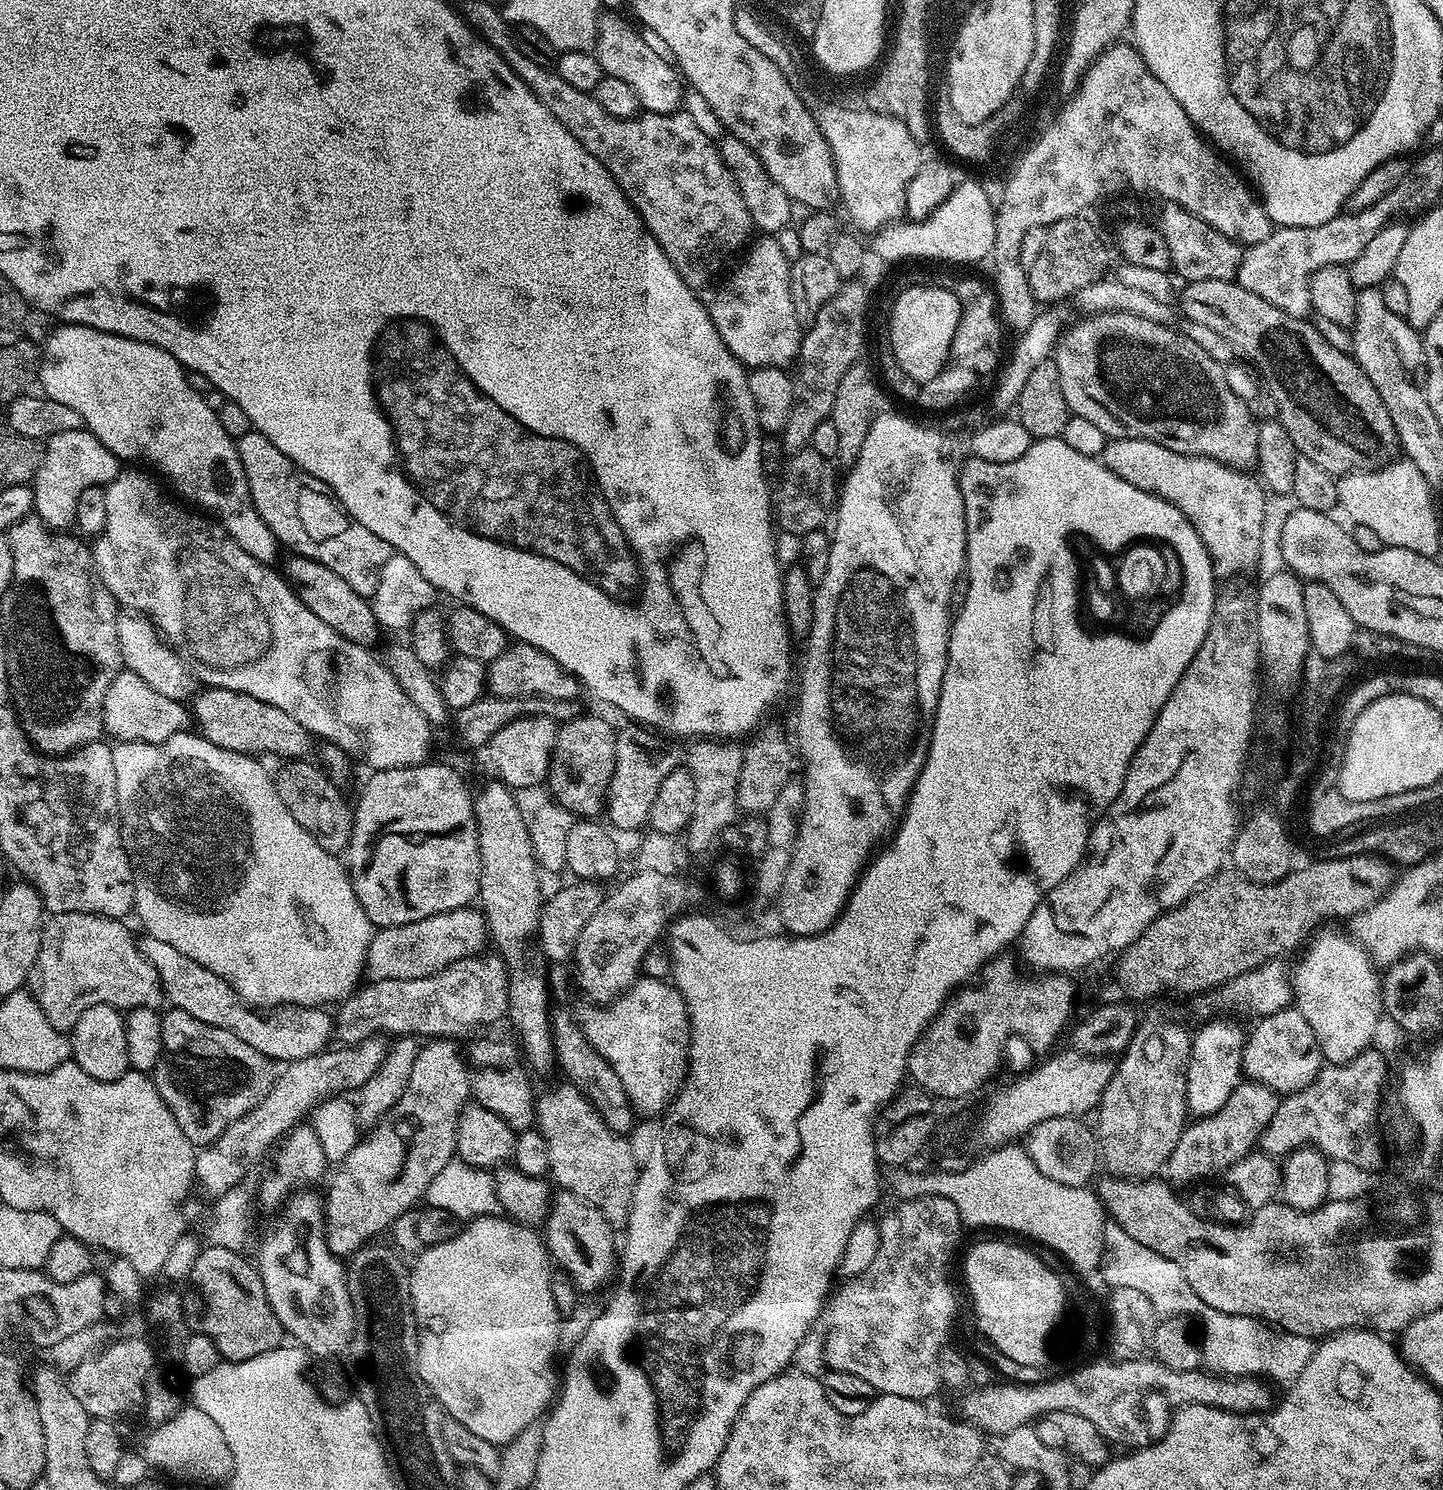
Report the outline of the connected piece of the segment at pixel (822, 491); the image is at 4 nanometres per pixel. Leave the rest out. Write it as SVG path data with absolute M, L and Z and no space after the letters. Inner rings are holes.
M804 446L801 452L787 457L782 471L779 473L780 493L774 496L774 516L779 527L788 532L814 532L825 527L824 519L829 519L830 509L838 496L838 476L833 461L818 454L811 446ZM829 507L829 508L828 508ZM781 524L781 525L780 525Z

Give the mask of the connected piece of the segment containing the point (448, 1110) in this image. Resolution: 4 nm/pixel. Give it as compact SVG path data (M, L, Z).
M432 1038L421 1047L420 1053L414 1058L414 1070L410 1070L410 1082L406 1086L406 1090L402 1094L402 1098L398 1098L398 1102L384 1115L377 1124L371 1125L368 1137L362 1142L354 1143L353 1149L346 1154L344 1160L335 1165L336 1173L332 1176L332 1181L328 1184L328 1197L322 1200L324 1206L324 1233L326 1234L326 1242L330 1246L333 1254L341 1258L351 1257L352 1253L359 1248L365 1247L369 1242L375 1241L379 1232L387 1233L391 1229L392 1223L399 1218L400 1215L411 1213L416 1207L415 1204L423 1201L427 1194L427 1187L430 1182L438 1174L442 1173L443 1167L453 1163L456 1156L456 1131L458 1130L458 1122L460 1121L460 1111L464 1105L469 1103L470 1093L472 1091L472 1081L470 1079L469 1065L466 1063L466 1056L463 1051L456 1049L457 1041L452 1038Z

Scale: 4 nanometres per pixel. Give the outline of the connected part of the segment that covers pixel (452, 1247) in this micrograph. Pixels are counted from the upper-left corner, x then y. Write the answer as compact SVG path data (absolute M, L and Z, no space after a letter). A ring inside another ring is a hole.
M500 1214L480 1216L469 1219L449 1240L443 1240L441 1244L427 1245L416 1258L416 1265L413 1263L410 1268L410 1294L412 1313L416 1319L416 1365L422 1382L426 1382L426 1386L436 1397L441 1409L451 1419L462 1422L462 1426L467 1426L474 1434L478 1434L478 1438L486 1438L486 1442L497 1446L510 1443L520 1431L545 1415L546 1409L553 1403L554 1389L558 1384L557 1373L556 1376L552 1373L552 1359L558 1356L562 1313L554 1306L554 1294L550 1294L553 1269L550 1267L550 1257L541 1233L527 1224L505 1218Z

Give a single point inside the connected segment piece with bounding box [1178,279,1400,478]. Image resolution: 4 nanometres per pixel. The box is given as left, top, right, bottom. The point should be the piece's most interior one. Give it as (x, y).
(1334, 416)

